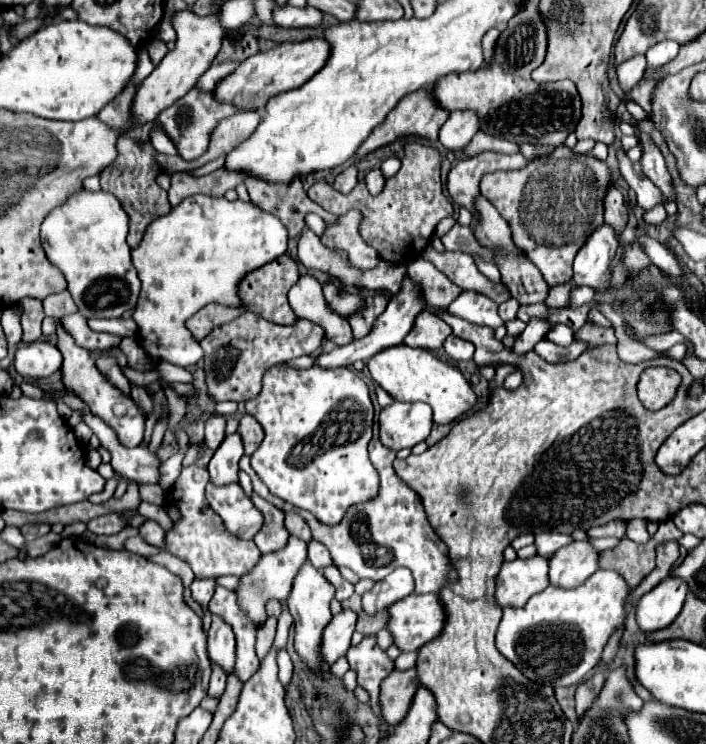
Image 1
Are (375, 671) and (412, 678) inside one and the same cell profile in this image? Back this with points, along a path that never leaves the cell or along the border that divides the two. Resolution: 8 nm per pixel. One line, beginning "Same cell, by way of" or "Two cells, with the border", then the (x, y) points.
Two cells, with the border (381, 719), (381, 711), (379, 710), (378, 703), (380, 687), (382, 681), (386, 677), (388, 677), (388, 675), (390, 675), (390, 673), (394, 670)

